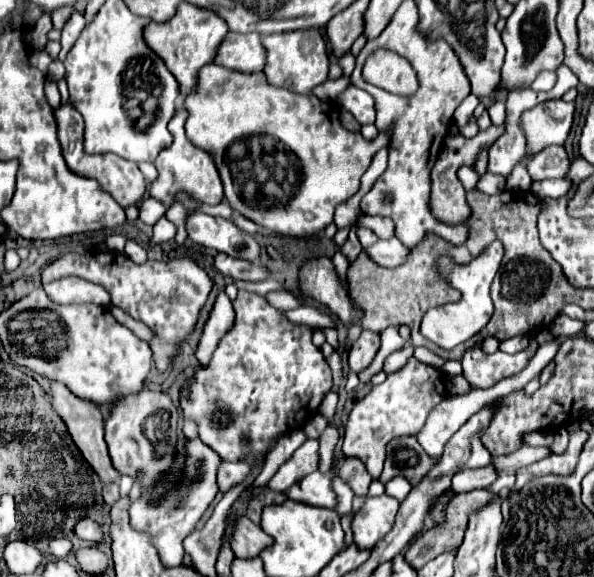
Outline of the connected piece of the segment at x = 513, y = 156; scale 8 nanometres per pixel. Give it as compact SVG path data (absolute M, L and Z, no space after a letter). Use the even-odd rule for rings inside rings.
M508 114L506 124L508 124L508 128L504 130L504 136L500 136L500 140L496 140L490 146L490 154L488 154L490 156L488 172L500 174L500 176L508 176L522 158L520 138L524 138L524 136L518 126L518 116Z

